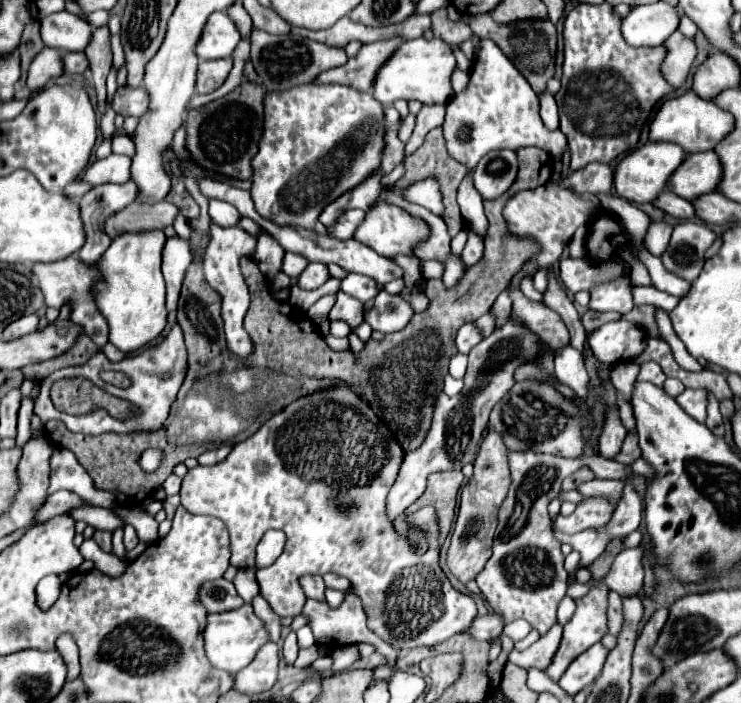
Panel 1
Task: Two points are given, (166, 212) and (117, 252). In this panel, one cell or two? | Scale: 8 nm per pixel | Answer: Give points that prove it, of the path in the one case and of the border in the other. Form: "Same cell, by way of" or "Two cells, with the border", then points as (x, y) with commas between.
Two cells, with the border (111, 240), (114, 239), (114, 237), (117, 237), (118, 235), (121, 235), (123, 232), (126, 231), (136, 232), (139, 230), (146, 229), (164, 230)

